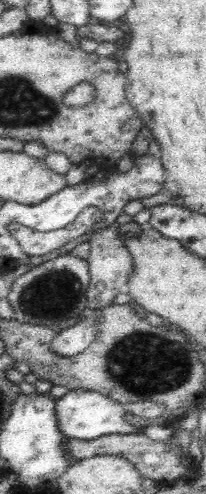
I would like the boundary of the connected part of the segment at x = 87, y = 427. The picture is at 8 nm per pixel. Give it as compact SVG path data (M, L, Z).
M69 390L64 396L55 398L56 419L62 434L68 439L94 440L98 436L108 434L134 434L143 432L124 419L124 414L128 413L126 405L104 396L99 392L85 390Z

